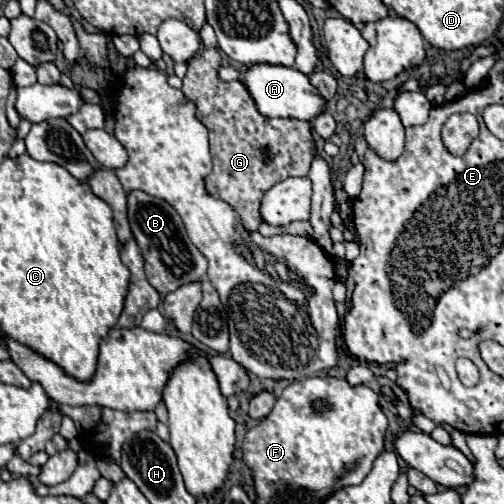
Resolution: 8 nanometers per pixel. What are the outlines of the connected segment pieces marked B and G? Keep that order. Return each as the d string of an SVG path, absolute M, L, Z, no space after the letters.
M130 191L128 219L130 219L132 235L140 245L146 261L146 277L160 295L166 295L178 289L180 285L200 281L206 275L206 265L208 265L206 257L192 245L180 215L174 211L170 203L166 203L160 197L152 197L144 191Z
M208 23L202 25L200 39L204 49L186 61L188 73L184 77L182 93L196 103L196 115L208 129L214 169L206 177L206 189L212 197L232 205L248 231L256 231L262 225L260 205L266 191L288 177L308 175L312 153L316 151L310 125L298 119L264 117L242 79L222 81L218 77L222 57L216 47L218 41L214 29Z

